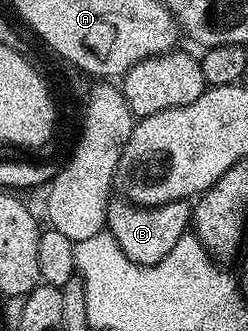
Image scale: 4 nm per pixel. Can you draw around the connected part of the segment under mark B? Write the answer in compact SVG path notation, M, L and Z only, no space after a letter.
M120 197L110 198L105 225L110 235L115 237L119 249L127 253L132 263L144 267L155 265L175 249L175 241L190 230L193 222L192 206L184 199L176 199L158 207L139 207Z

